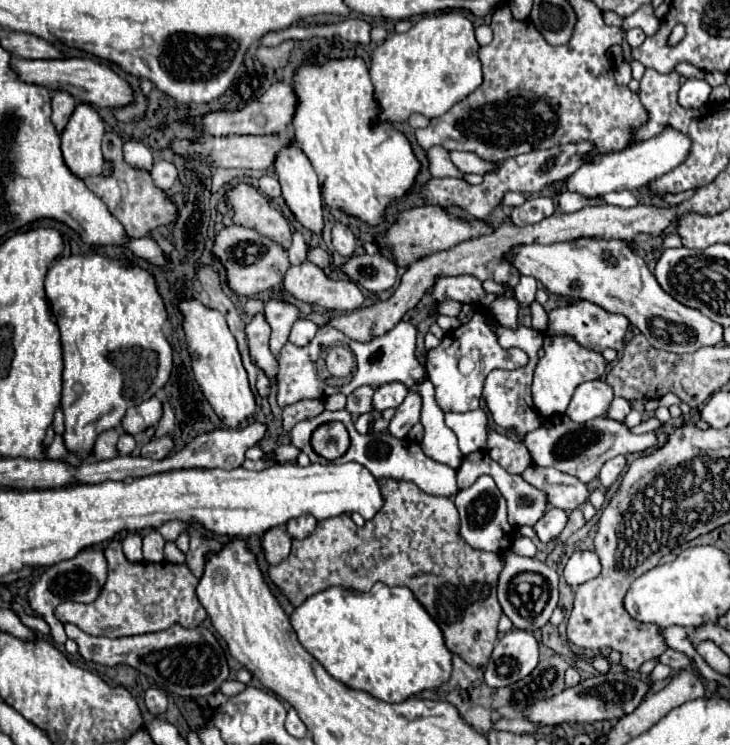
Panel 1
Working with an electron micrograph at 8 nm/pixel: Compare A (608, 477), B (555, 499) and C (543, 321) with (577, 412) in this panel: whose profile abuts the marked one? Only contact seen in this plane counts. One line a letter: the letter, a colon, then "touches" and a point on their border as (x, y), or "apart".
A: apart
B: apart
C: apart

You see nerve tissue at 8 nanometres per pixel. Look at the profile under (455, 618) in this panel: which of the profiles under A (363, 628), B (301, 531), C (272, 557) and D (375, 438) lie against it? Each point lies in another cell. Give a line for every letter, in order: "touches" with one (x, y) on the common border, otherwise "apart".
A: touches (389, 585)
B: touches (308, 535)
C: touches (286, 557)
D: touches (415, 484)

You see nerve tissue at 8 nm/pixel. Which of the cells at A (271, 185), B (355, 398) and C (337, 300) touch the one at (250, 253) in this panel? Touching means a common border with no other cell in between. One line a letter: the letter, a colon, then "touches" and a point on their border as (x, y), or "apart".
A: apart
B: apart
C: touches (285, 274)

